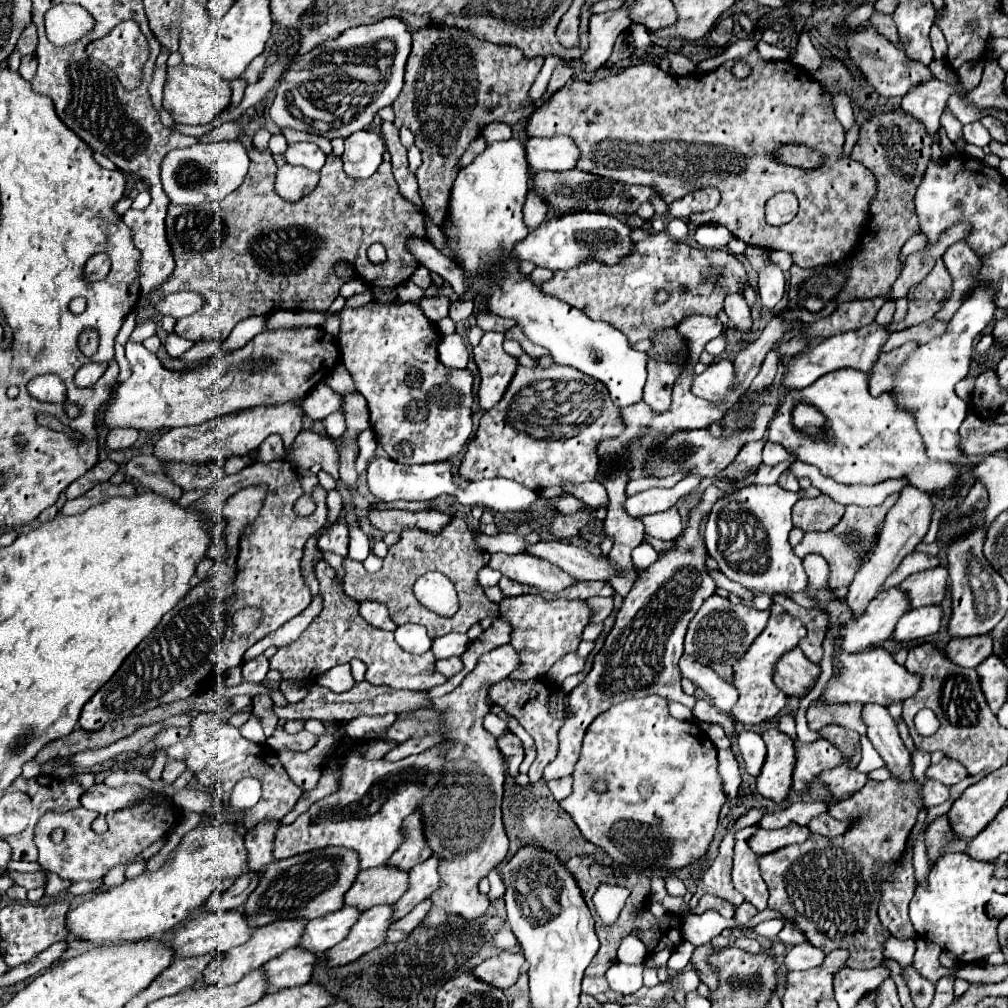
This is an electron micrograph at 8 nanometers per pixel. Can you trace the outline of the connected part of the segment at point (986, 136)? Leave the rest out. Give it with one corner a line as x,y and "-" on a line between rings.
976,121
976,123
970,123
970,125
964,125
964,139
972,145
984,147
984,145
990,143
990,133
980,121

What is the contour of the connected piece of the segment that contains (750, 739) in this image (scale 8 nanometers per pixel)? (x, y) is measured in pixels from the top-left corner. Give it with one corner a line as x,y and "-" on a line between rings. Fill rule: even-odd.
748,730
742,731
738,735
738,747
740,747
740,753
742,753
742,759
744,759
744,765
746,765
746,771
756,777
762,763
764,763
764,757
766,757
766,747
764,747
764,741
761,735

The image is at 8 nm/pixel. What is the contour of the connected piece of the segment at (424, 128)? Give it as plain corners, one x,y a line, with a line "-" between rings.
428,25
424,29
414,31
412,35
412,53
406,65
404,89
400,97
392,103
396,119
394,125
408,127
416,135
416,147
422,151
422,165
416,171
416,179
420,185
420,197
424,201
424,211
430,219
440,227
446,219
446,207
452,183
458,175
458,163
468,149
468,145
480,137
482,127
492,121
502,121
506,125
516,125
520,119
530,117
536,109
534,101
530,101
530,87
536,81
544,65
542,57
528,59
520,53
520,49
512,45
496,45
490,41
480,41
472,37
466,29
446,27
446,25

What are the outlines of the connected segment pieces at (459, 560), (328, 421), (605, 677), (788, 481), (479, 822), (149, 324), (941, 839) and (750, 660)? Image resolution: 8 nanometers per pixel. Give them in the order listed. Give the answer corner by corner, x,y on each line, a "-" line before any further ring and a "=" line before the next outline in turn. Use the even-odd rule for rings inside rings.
452,517
448,529
442,529
440,533
424,533
422,529
404,529
400,533
400,541
388,549
388,555
384,557
384,567
378,573
368,573
362,563
356,563
350,557
346,557
344,591
356,601
384,603
396,625
406,625
406,623
424,625
428,637
438,637
452,631
466,633
480,619
484,617
498,619
500,615
498,605
484,595
484,589
478,583
478,571
482,567
486,567
486,561
482,557
482,549
476,547
474,543
474,531
460,517
-
422,571
440,571
456,585
460,607
454,617
440,617
438,613
432,613
414,597
412,587
418,575
424,575
=
332,413
324,419
324,429
326,429
326,435
332,437
332,439
340,439
346,431
346,419
344,419
344,413
=
710,485
700,501
692,507
688,515
688,525
674,541
674,549
666,549
658,553
658,559
644,571
638,573
630,593
624,597
620,609
616,611
614,625
604,639
600,653
594,657
590,673
584,677
580,685
576,685
568,693
568,715
564,725
558,733
560,749
552,763
544,769
544,779
558,779
566,777
574,771
574,765
580,757
582,737
586,727
612,705
622,703
624,699
646,697
646,695
660,695
670,701
678,701
686,707
694,707
694,697
686,695
680,687
680,667
678,661
684,649
684,633
690,619
700,609
702,601
714,595
716,583
708,575
706,569
706,547
700,533
700,525
704,523
706,515
710,513
712,505
724,497
734,493
736,487
720,489
=
785,470
779,477
778,484
789,491
799,492
801,490
798,479
790,472
=
512,645
496,647
478,659
472,673
466,675
460,687
444,697
434,699
434,709
440,711
436,721
410,719
406,713
398,715
396,723
388,729
388,739
402,743
410,737
422,737
428,731
446,733
448,739
456,739
458,745
448,753
448,777
420,803
424,815
424,833
432,853
440,855
440,887
432,893
432,909
424,923
436,927
446,921
450,913
458,913
466,919
476,919
486,913
490,901
480,893
478,881
488,871
504,861
508,853
508,837
502,825
502,787
506,761
496,745
496,737
482,727
484,715
490,711
488,685
502,681
514,669
520,667
520,655
=
146,321
146,323
136,325
136,329
134,329
134,331
132,331
132,335
130,335
130,341
142,343
144,339
152,337
154,333
156,333
156,325
154,325
154,321
=
948,815
936,817
924,833
924,845
926,845
926,857
930,867
936,865
936,861
942,857
944,849
952,843
956,843
960,837
952,831
952,825
948,825
=
772,605
766,629
750,645
748,653
744,653
744,657
738,663
734,663
734,687
740,693
740,699
732,709
736,721
740,721
742,725
758,725
762,721
772,719
778,711
782,711
782,707
786,707
788,697
782,689
776,689
776,683
772,681
772,671
776,669
776,661
784,653
788,653
788,649
796,649
804,637
806,629
800,620
786,613
780,605

